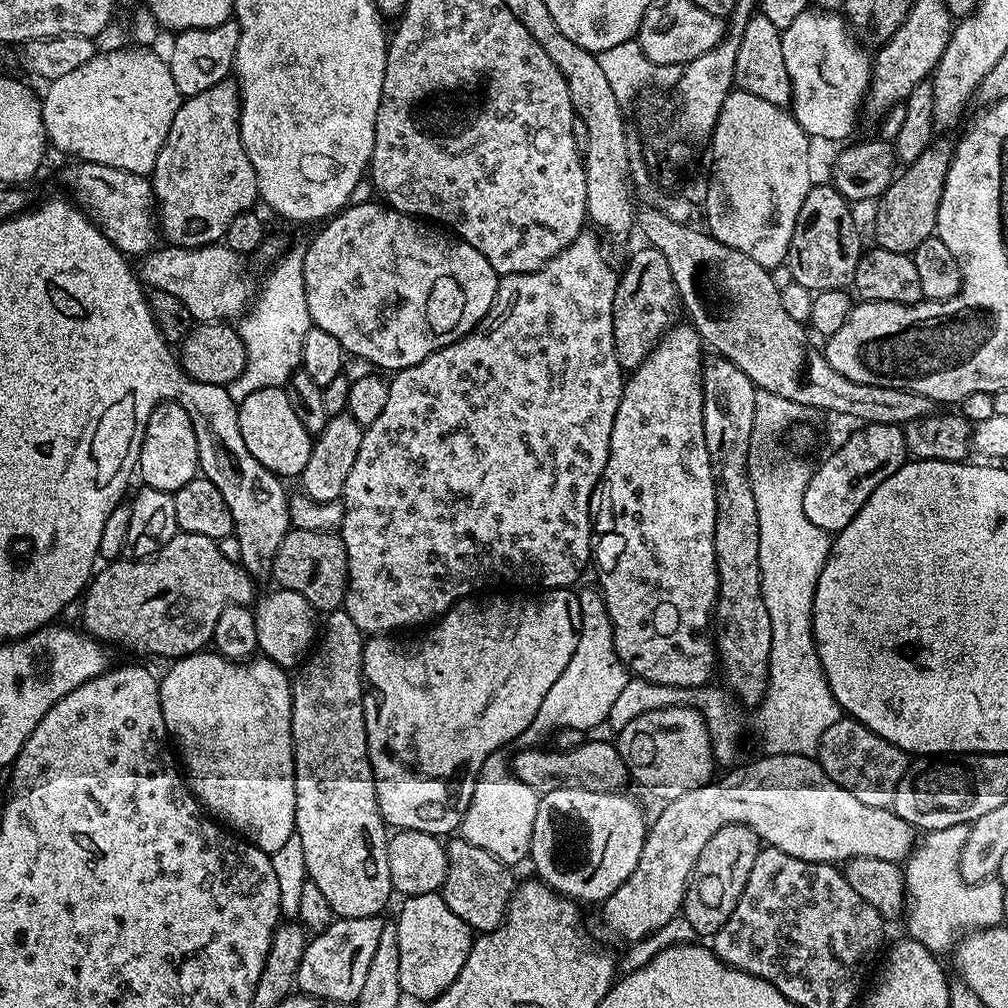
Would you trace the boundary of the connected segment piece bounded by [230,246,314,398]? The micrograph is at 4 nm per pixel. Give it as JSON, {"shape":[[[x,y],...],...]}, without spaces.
{"shape":[[[289,247],[271,267],[272,273],[260,284],[250,307],[238,324],[242,346],[246,346],[246,366],[242,375],[230,386],[233,397],[243,398],[254,390],[284,388],[301,367],[302,342],[314,327],[306,306],[304,248]]]}

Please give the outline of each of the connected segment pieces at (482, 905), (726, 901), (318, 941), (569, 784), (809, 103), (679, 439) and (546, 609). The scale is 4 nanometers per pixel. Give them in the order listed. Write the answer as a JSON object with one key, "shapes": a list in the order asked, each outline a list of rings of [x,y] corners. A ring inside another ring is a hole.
{"shapes":[[[[463,838],[452,839],[446,844],[448,865],[442,889],[446,906],[450,906],[450,910],[454,910],[454,914],[458,914],[458,918],[462,918],[462,922],[466,922],[473,933],[493,932],[504,921],[508,903],[512,901],[513,869],[494,858],[494,854],[486,854],[486,850],[478,850],[478,846],[470,846],[470,842]]],[[[727,824],[710,838],[710,842],[706,842],[688,879],[682,909],[686,922],[694,926],[697,937],[715,936],[718,930],[722,930],[726,918],[734,914],[734,906],[738,906],[738,898],[742,898],[746,878],[750,878],[750,869],[753,868],[754,858],[758,858],[761,847],[760,837],[745,824]]],[[[383,915],[366,918],[333,919],[326,930],[315,933],[305,943],[302,962],[296,971],[295,987],[305,996],[315,996],[317,1000],[334,1000],[337,1005],[351,1005],[362,994],[362,985],[370,971],[370,961],[378,947],[386,920]]],[[[585,739],[584,744],[576,749],[552,752],[539,752],[536,746],[528,746],[516,757],[511,757],[512,773],[523,784],[530,786],[538,794],[553,792],[559,788],[573,788],[574,790],[594,790],[595,792],[610,792],[623,789],[623,784],[630,780],[626,762],[619,753],[617,745],[604,740]]],[[[812,10],[794,18],[782,32],[782,58],[786,58],[786,74],[792,83],[792,102],[790,111],[796,117],[798,126],[809,138],[820,140],[847,141],[856,128],[856,119],[862,116],[862,109],[868,95],[868,84],[872,81],[872,60],[863,52],[850,31],[845,17],[836,12]]],[[[677,323],[664,333],[664,337],[656,343],[656,348],[643,360],[637,368],[631,369],[630,375],[624,382],[624,393],[618,402],[618,414],[614,418],[614,426],[610,434],[610,450],[606,470],[602,477],[602,492],[608,499],[608,525],[604,533],[599,533],[594,544],[594,568],[600,575],[598,591],[604,597],[604,605],[612,623],[612,637],[616,653],[625,668],[633,677],[640,677],[650,683],[658,683],[670,687],[702,687],[713,678],[718,668],[718,657],[714,637],[710,631],[712,614],[716,606],[718,594],[718,570],[716,569],[716,555],[714,554],[714,522],[716,521],[716,483],[712,473],[710,454],[706,454],[706,434],[704,433],[704,395],[702,394],[702,374],[705,361],[700,360],[702,341],[700,335],[691,323]],[[640,592],[653,592],[660,600],[668,604],[636,604]]],[[[550,588],[537,591],[535,594],[492,594],[488,604],[479,604],[479,599],[465,598],[459,600],[449,612],[444,613],[431,626],[425,627],[419,634],[412,634],[409,640],[399,640],[396,634],[374,636],[364,641],[362,654],[362,674],[364,675],[364,717],[368,735],[368,761],[374,774],[374,790],[378,798],[378,810],[385,825],[392,830],[422,830],[431,836],[447,837],[459,829],[474,786],[486,758],[497,755],[503,744],[511,740],[519,741],[524,731],[534,722],[542,698],[546,698],[550,686],[558,682],[558,674],[566,670],[570,658],[574,658],[578,624],[574,619],[574,609],[578,596],[572,588]]]]}

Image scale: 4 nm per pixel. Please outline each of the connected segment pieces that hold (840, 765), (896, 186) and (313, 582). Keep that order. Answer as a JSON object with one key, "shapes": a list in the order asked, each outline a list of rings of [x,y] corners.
{"shapes":[[[[841,718],[822,734],[818,759],[825,774],[842,786],[842,790],[850,790],[850,794],[854,794],[858,802],[866,802],[866,806],[879,808],[892,807],[898,782],[902,782],[910,767],[909,753],[851,718]]],[[[931,146],[893,179],[892,185],[878,197],[875,205],[875,247],[910,254],[921,242],[926,242],[926,238],[934,235],[938,222],[938,206],[942,202],[942,190],[950,161],[952,152],[949,149]]],[[[292,528],[286,538],[282,538],[278,554],[274,554],[270,576],[280,583],[277,585],[283,591],[306,598],[317,613],[327,614],[343,605],[344,591],[348,589],[348,559],[344,543],[336,532]]]]}

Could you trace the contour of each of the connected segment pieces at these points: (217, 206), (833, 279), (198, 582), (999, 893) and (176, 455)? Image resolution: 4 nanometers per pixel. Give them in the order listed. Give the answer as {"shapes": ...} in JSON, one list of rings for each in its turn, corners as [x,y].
{"shapes":[[[[229,78],[218,82],[214,86],[210,86],[210,90],[202,90],[202,94],[189,96],[181,103],[178,114],[174,114],[174,122],[170,126],[170,134],[158,154],[156,165],[152,167],[150,179],[152,181],[152,194],[156,197],[154,212],[158,217],[158,232],[163,239],[164,236],[168,239],[165,241],[173,248],[206,247],[207,244],[223,241],[230,222],[234,222],[234,218],[238,218],[238,214],[253,211],[257,207],[255,204],[258,204],[260,187],[258,186],[258,178],[254,174],[254,166],[250,166],[250,158],[242,146],[242,138],[240,137],[240,86],[235,79]]],[[[816,182],[806,194],[806,202],[802,202],[802,210],[798,210],[786,263],[793,281],[806,286],[813,294],[822,290],[847,289],[851,285],[852,275],[862,255],[862,247],[860,248],[860,232],[856,229],[856,220],[848,208],[851,208],[849,201],[845,200],[844,195],[835,186],[828,182],[825,184]]],[[[177,531],[176,536],[166,542],[164,549],[149,559],[121,558],[105,563],[103,567],[93,575],[82,596],[83,631],[105,646],[117,644],[144,656],[179,658],[207,649],[212,642],[218,614],[231,604],[251,605],[257,595],[252,585],[255,584],[253,577],[243,571],[237,561],[226,558],[217,541],[202,534]]],[[[969,825],[946,826],[946,830],[929,832],[917,843],[911,856],[903,865],[904,886],[906,889],[906,908],[908,912],[907,935],[913,940],[922,942],[932,952],[951,953],[961,940],[981,928],[995,928],[1004,916],[1005,885],[999,879],[984,880],[980,884],[968,884],[960,873],[960,855],[966,846]]],[[[161,402],[150,414],[140,447],[138,476],[147,487],[175,494],[186,482],[197,479],[200,468],[200,444],[192,416],[180,402]]]]}

